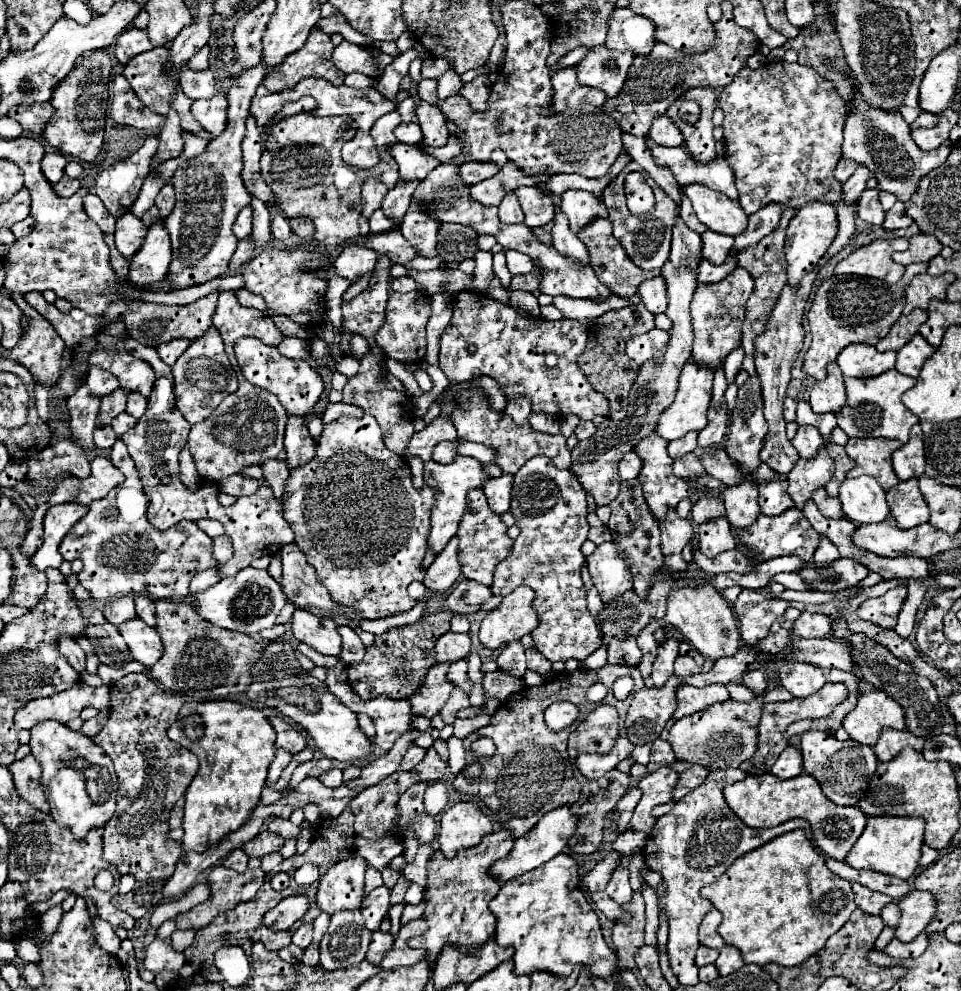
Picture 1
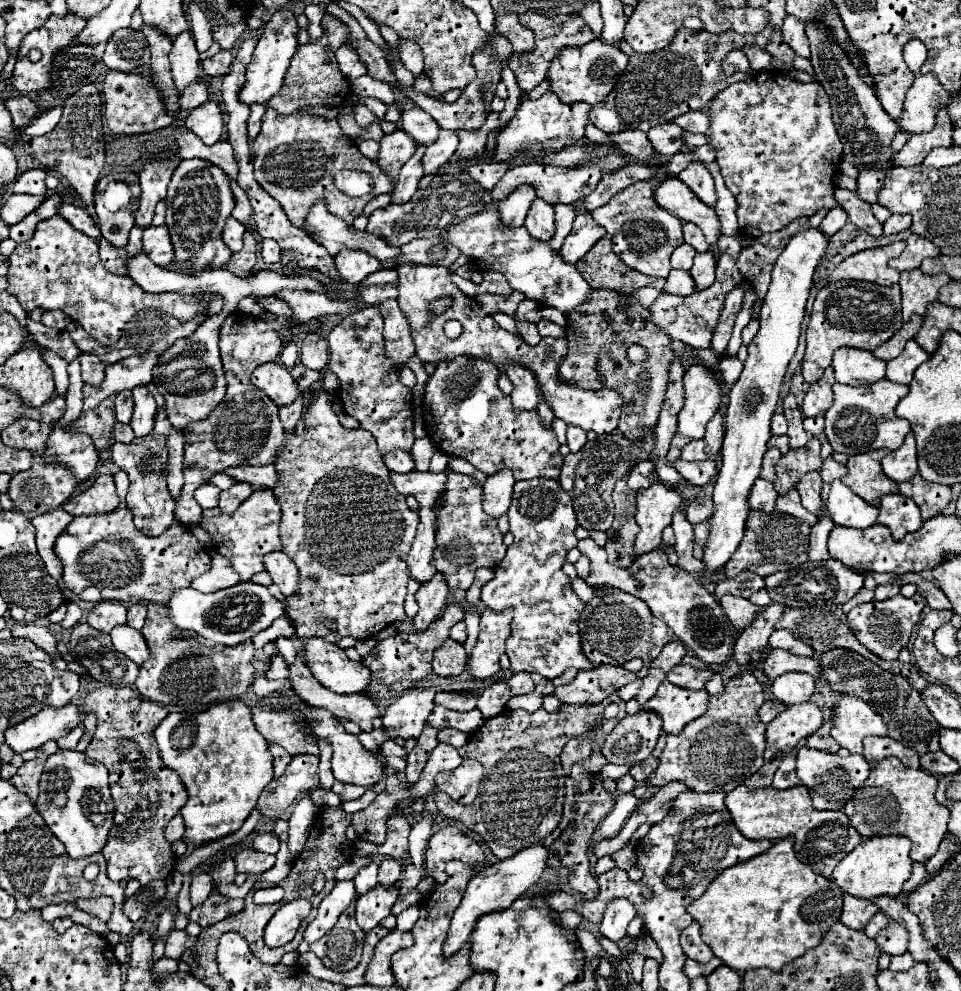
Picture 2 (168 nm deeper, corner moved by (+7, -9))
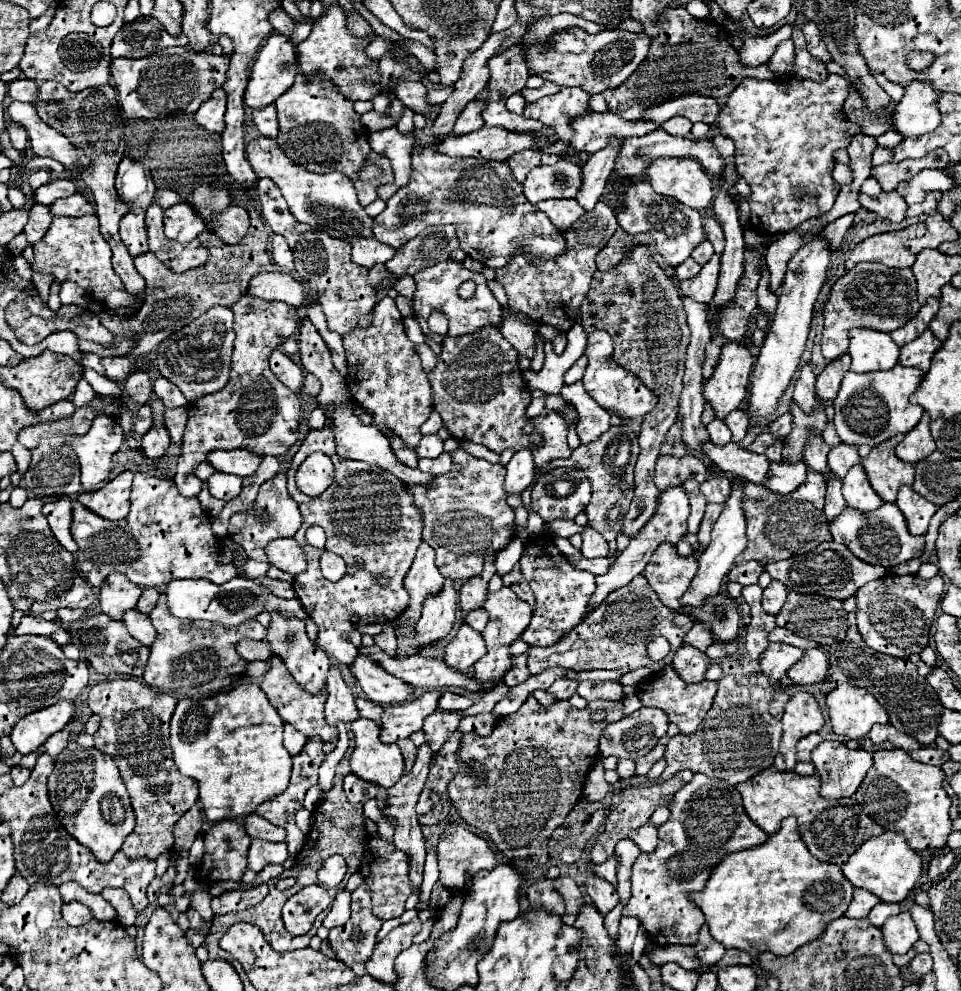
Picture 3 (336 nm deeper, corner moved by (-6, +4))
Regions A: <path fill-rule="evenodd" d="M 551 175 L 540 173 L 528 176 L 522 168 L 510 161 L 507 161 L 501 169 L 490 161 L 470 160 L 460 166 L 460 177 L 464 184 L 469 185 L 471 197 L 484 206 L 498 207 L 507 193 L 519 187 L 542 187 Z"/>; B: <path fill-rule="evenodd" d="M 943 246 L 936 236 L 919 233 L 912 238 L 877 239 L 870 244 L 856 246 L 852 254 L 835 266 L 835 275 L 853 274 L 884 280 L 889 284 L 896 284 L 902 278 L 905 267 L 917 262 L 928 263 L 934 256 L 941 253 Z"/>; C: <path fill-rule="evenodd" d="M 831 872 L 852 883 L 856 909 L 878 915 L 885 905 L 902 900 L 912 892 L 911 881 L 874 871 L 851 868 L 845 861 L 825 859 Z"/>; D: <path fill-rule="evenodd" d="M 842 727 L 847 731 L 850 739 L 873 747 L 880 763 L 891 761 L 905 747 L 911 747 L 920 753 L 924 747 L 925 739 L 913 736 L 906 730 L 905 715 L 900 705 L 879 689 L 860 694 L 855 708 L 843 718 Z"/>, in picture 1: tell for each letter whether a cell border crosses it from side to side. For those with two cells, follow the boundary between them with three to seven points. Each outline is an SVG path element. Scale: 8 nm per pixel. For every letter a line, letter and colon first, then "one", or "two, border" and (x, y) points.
A: two, border (500, 169), (490, 177), (469, 186)
B: two, border (908, 239), (908, 246), (903, 250), (897, 250), (891, 256), (895, 261), (905, 266)
C: two, border (852, 883), (856, 881), (875, 891), (880, 891), (893, 901)
D: two, border (905, 730), (884, 727), (879, 732), (873, 747)

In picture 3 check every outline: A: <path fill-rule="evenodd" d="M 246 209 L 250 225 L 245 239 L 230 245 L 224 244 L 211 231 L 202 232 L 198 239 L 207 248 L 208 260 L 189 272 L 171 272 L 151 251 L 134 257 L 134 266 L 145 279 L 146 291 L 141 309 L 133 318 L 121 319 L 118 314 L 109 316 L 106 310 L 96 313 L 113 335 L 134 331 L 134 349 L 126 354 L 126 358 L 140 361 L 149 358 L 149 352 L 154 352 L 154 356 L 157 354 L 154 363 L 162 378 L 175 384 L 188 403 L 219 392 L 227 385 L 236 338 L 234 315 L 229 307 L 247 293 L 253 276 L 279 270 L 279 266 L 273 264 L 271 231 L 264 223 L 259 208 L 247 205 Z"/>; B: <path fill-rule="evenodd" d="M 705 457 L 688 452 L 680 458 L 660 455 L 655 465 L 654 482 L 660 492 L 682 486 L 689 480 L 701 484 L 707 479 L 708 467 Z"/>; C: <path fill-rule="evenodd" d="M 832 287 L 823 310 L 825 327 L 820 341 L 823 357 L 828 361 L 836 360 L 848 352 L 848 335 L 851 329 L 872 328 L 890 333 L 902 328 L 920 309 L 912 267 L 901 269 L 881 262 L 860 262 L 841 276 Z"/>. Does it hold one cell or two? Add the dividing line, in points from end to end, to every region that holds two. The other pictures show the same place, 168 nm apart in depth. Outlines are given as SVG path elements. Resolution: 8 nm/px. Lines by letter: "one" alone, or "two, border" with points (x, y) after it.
A: two, border (228, 308), (219, 304), (211, 306), (187, 325), (165, 338), (154, 349), (154, 352)
B: one
C: one

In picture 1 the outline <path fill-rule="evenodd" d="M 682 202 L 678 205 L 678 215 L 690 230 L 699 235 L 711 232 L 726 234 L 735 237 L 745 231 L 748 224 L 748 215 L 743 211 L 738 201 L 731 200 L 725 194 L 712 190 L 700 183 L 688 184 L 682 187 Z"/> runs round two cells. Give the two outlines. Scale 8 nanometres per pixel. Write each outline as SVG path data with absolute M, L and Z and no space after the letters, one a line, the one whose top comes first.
M700 183L682 187L682 195L691 201L695 215L711 232L735 237L745 231L748 215L738 201Z
M683 198L682 202L678 205L678 215L683 219L683 223L687 225L690 230L694 230L699 235L703 235L708 232L707 226L701 223L695 215L694 208L692 208L691 201Z

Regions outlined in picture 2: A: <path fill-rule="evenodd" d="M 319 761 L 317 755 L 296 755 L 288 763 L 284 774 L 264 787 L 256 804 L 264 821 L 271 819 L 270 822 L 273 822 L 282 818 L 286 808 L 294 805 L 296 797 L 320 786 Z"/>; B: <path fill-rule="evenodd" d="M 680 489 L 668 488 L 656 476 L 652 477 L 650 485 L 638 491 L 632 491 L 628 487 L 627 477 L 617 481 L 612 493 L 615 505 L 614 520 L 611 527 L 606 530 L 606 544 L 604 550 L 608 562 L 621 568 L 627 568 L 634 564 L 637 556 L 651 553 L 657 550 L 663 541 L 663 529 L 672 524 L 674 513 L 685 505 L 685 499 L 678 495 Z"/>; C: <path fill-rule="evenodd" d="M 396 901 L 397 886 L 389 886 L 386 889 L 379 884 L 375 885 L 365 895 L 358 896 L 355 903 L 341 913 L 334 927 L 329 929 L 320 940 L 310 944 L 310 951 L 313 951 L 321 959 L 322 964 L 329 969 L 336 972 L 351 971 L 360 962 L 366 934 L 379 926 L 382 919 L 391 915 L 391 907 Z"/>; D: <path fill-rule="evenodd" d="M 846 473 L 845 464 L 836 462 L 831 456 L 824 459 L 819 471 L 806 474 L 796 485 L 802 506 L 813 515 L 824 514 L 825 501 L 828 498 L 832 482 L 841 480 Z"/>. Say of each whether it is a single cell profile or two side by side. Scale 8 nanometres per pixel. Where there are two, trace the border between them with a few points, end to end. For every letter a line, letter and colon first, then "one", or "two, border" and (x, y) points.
A: one
B: two, border (635, 491), (634, 520), (638, 525), (638, 531), (635, 534), (633, 548), (637, 555)
C: two, border (354, 903), (355, 920), (365, 934)
D: two, border (819, 471), (822, 482), (820, 498), (824, 502)

